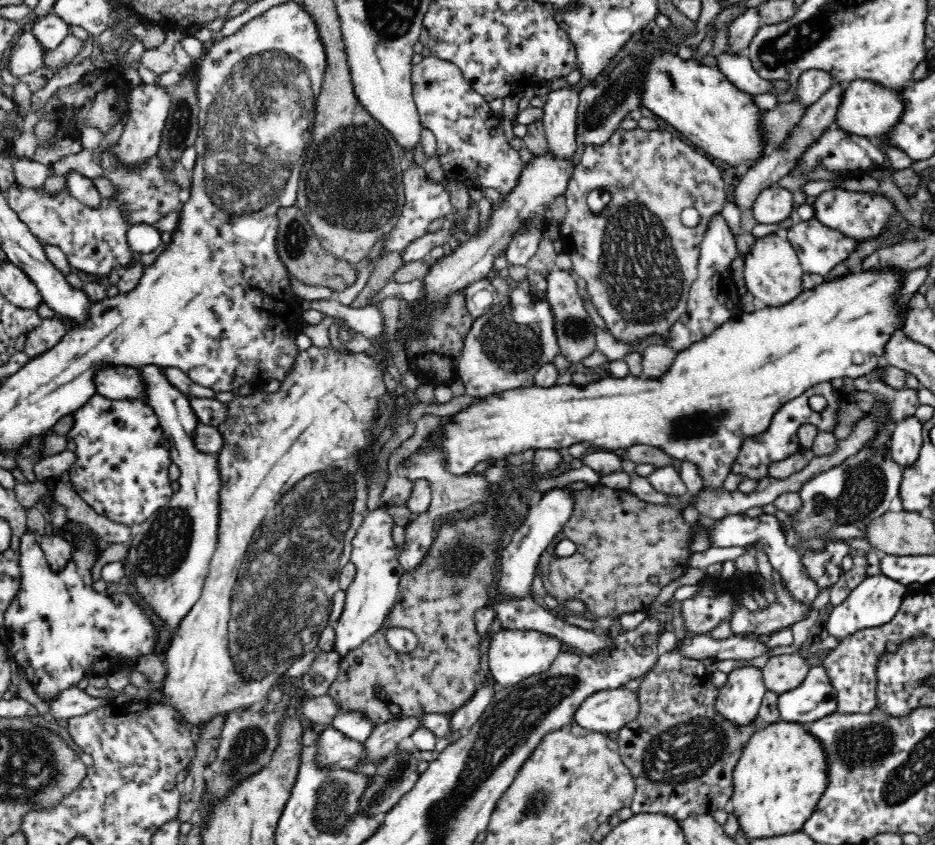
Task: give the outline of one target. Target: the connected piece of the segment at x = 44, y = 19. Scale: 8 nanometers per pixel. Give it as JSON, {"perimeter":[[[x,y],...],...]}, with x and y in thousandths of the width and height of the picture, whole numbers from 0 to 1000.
{"perimeter":[[[51,14],[37,24],[36,31],[31,32],[39,46],[49,57],[49,63],[62,56],[71,43],[76,40],[76,31],[66,24],[59,14]]]}

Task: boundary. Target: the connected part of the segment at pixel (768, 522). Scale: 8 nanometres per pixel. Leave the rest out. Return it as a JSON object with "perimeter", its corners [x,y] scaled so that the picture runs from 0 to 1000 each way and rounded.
{"perimeter":[[[785,608],[785,611],[772,613],[772,615],[766,617],[766,620],[761,622],[761,636],[764,636],[761,637],[764,647],[772,649],[798,649],[805,645],[806,641],[814,641],[824,667],[826,667],[828,676],[836,683],[836,690],[848,708],[867,716],[873,705],[875,705],[873,691],[860,679],[856,658],[845,646],[846,639],[843,634],[841,621],[832,617],[826,608],[813,608],[810,613],[800,613],[796,608]]]}

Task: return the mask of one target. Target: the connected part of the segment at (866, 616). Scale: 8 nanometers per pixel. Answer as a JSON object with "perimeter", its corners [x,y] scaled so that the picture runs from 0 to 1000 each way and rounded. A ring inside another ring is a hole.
{"perimeter":[[[927,682],[920,693],[909,701],[908,705],[896,717],[890,720],[884,734],[884,747],[896,757],[913,750],[923,743],[935,743],[952,736],[964,718],[970,695],[958,686],[944,682]]]}

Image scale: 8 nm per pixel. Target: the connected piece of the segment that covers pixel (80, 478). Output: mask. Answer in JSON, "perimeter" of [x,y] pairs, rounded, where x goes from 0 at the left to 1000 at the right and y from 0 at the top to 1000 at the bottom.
{"perimeter":[[[103,465],[78,493],[78,505],[72,514],[72,531],[81,535],[83,543],[74,555],[73,564],[88,592],[105,609],[140,625],[152,620],[165,609],[169,601],[178,600],[186,585],[180,563],[180,551],[184,549],[184,543],[181,524],[175,520],[174,507],[158,476],[118,473]]]}

